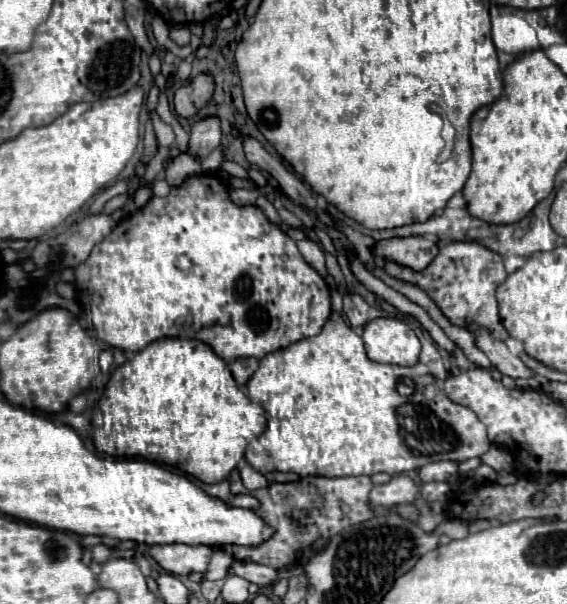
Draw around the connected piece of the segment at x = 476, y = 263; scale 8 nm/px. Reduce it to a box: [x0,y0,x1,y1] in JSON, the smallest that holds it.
[384,241,508,339]

